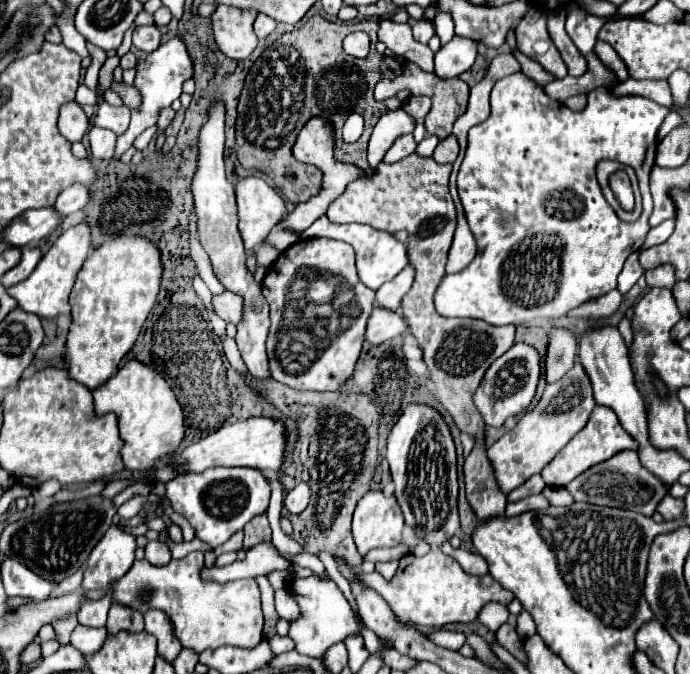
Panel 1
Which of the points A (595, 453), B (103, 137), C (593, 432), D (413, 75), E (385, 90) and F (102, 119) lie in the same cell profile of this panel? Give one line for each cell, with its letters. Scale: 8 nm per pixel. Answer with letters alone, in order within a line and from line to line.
A C
B
D E
F

